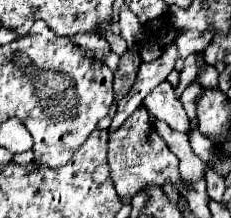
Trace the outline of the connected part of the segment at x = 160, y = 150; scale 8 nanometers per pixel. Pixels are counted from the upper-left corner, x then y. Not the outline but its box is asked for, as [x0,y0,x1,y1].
[107,105,189,199]

